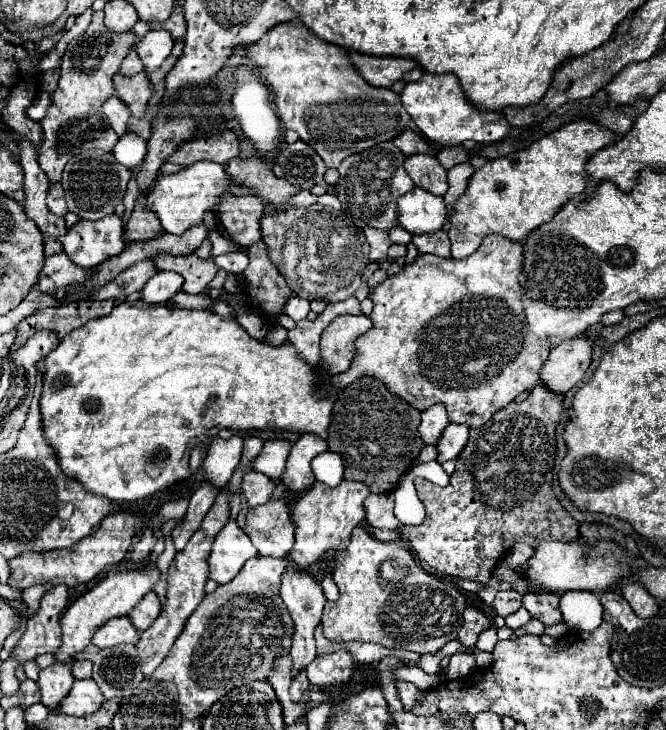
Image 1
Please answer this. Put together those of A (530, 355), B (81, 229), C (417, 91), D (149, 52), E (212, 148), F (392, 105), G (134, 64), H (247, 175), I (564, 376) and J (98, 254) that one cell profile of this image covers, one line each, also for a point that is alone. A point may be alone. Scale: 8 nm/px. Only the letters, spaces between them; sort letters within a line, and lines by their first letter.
A
B J
C
D
E
F
G
H
I

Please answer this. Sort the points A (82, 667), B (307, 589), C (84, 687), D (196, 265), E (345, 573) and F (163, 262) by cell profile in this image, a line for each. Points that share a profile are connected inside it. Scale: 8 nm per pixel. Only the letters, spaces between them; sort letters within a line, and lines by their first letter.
A
B
C
D F
E

